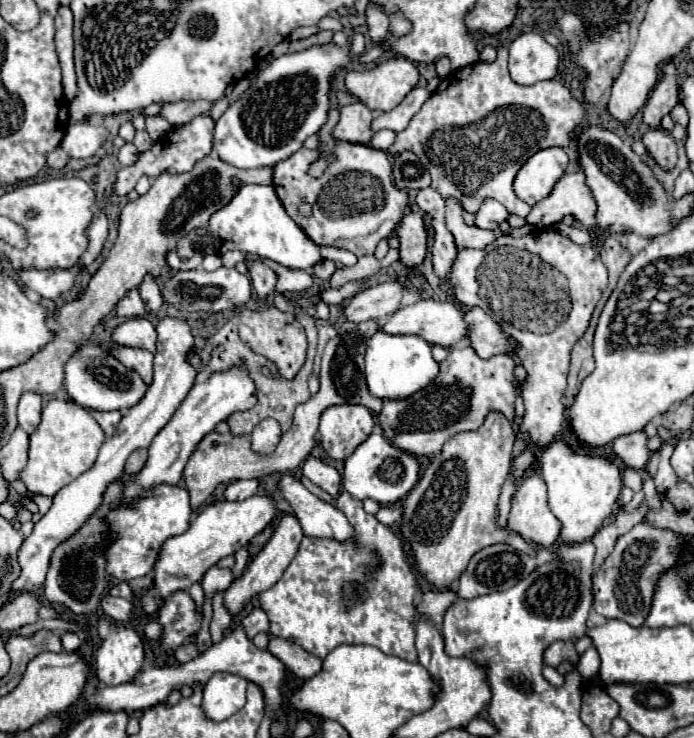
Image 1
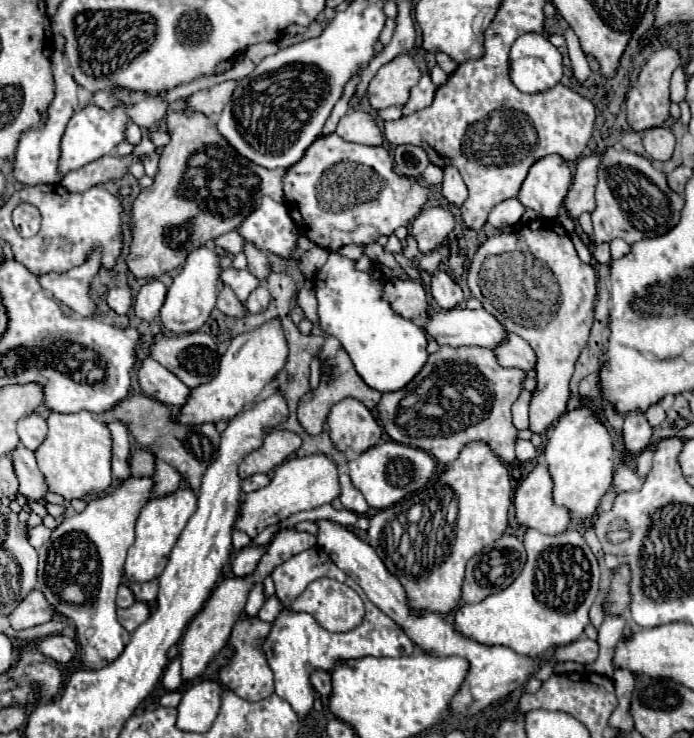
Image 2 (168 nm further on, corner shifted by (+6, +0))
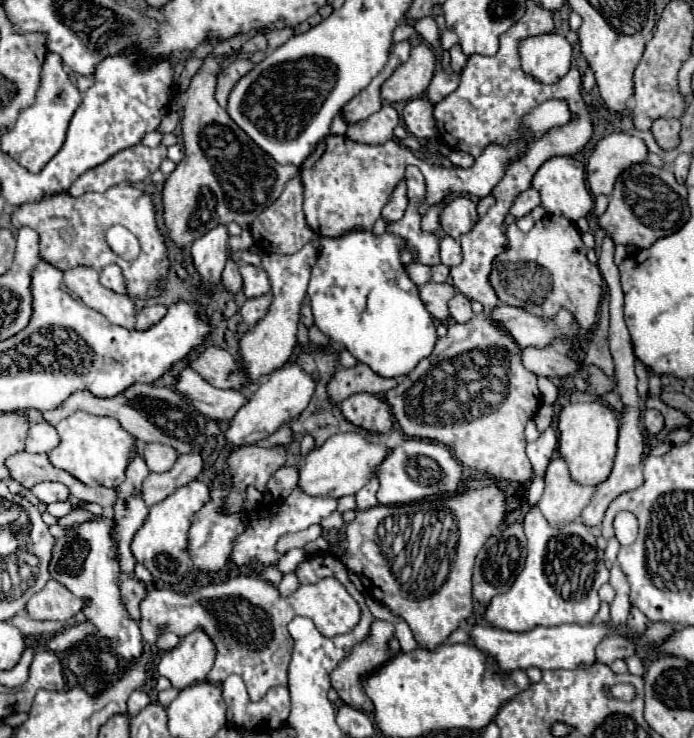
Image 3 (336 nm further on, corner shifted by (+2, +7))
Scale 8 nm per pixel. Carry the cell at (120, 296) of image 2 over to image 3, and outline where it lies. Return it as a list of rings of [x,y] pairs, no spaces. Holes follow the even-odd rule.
[[[107,266],[103,272],[101,272],[101,284],[117,294],[125,294],[127,286],[125,286],[125,278],[121,274],[121,268],[119,266]]]

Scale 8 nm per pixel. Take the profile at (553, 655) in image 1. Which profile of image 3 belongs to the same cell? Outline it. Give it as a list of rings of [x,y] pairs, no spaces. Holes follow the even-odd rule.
[[[607,636],[605,640],[601,640],[601,644],[597,644],[595,652],[599,662],[611,664],[617,658],[627,658],[635,654],[635,644],[623,636]]]

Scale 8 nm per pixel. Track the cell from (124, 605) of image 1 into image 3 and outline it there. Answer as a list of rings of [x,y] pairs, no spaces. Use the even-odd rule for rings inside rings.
[[[239,576],[239,578],[229,580],[229,582],[217,582],[217,584],[207,584],[207,586],[195,588],[189,594],[179,594],[179,592],[163,590],[163,588],[151,588],[147,592],[145,600],[141,600],[139,628],[141,628],[143,640],[151,646],[157,642],[157,628],[161,624],[165,624],[167,630],[175,632],[177,636],[187,636],[195,628],[203,628],[217,646],[215,666],[209,672],[207,680],[213,682],[213,684],[221,684],[229,674],[239,674],[243,678],[245,686],[247,686],[249,698],[259,700],[261,696],[265,696],[265,692],[269,688],[287,686],[287,666],[289,666],[291,648],[293,648],[291,636],[287,632],[287,624],[295,616],[311,618],[313,624],[317,626],[317,630],[321,630],[323,636],[331,638],[331,636],[351,632],[361,618],[361,608],[337,578],[323,578],[317,584],[299,586],[297,592],[293,592],[293,596],[283,598],[283,596],[279,596],[279,592],[273,584],[269,584],[261,578],[257,578],[257,576]]]

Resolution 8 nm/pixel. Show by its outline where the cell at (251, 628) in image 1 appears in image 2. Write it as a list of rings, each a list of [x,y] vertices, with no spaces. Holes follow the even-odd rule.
[[[273,595],[273,597],[269,597],[267,601],[265,601],[265,605],[261,607],[261,611],[259,611],[259,619],[265,619],[265,621],[275,621],[275,617],[279,615],[279,611],[283,609],[283,605],[281,605],[281,601]]]

